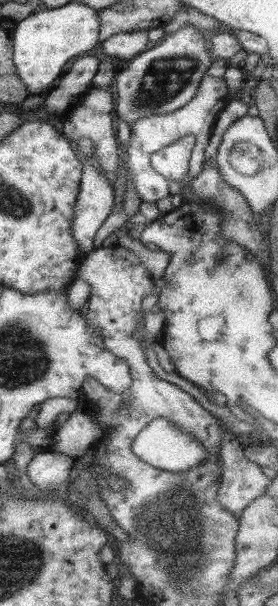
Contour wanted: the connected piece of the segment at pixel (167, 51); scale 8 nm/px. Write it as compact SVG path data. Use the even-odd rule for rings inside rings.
M184 25L165 36L154 47L128 60L116 77L116 113L130 128L140 119L170 114L188 104L214 56L209 54L200 29Z

